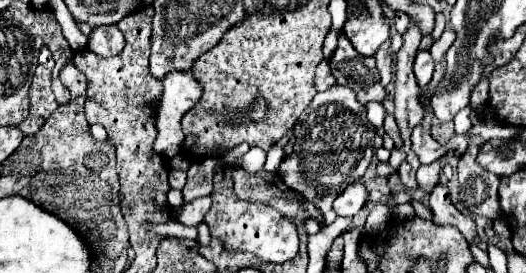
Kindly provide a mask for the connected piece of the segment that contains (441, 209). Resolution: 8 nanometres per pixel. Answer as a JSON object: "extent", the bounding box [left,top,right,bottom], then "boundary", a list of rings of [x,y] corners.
{"extent":[429,184,477,242],"boundary":[[[437,184],[433,192],[429,194],[429,208],[433,212],[433,222],[435,224],[451,224],[459,228],[459,232],[471,242],[477,232],[475,232],[475,222],[467,216],[463,216],[449,200],[449,188],[445,184]]]}

